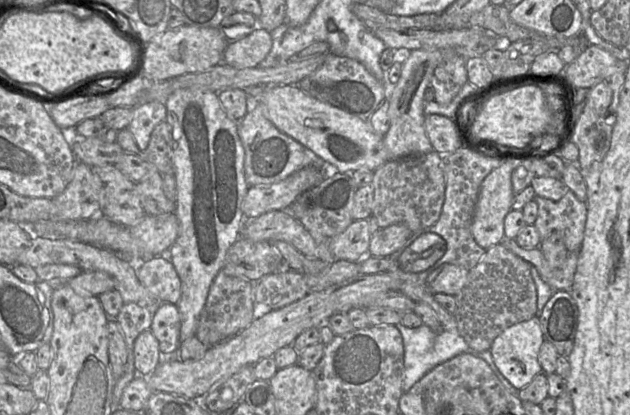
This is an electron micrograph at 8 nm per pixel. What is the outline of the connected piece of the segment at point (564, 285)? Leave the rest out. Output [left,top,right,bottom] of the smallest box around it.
[502,239,579,291]

